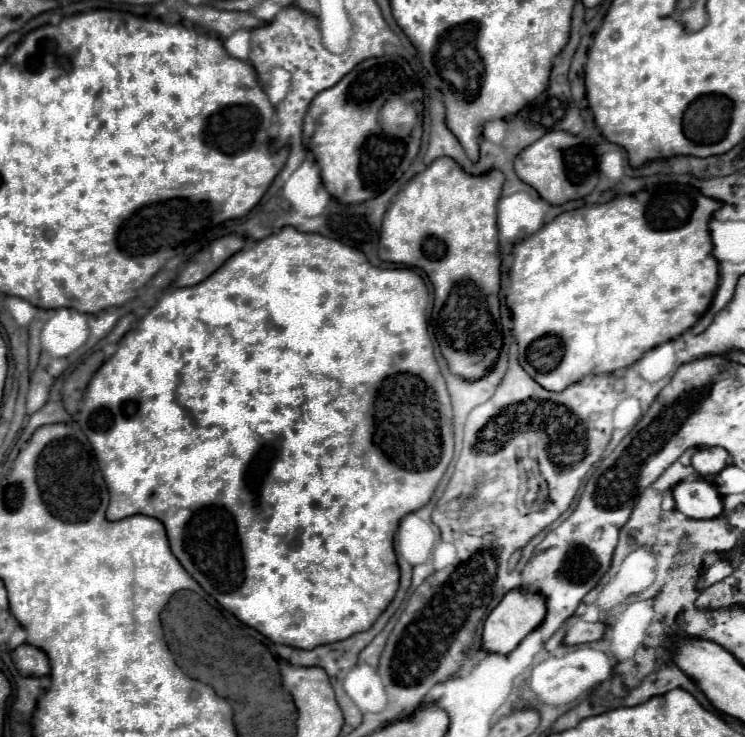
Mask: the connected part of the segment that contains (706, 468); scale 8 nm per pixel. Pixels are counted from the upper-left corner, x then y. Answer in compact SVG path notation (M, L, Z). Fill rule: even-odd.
M700 448L692 456L692 466L698 474L718 474L728 464L728 452L724 448Z

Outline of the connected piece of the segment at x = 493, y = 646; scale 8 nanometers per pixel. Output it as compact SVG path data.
M510 590L502 602L488 614L482 630L482 650L492 654L510 654L534 628L542 624L546 614L544 598L540 594L530 594L526 590Z

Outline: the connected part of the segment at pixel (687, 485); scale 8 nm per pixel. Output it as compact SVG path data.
M682 480L672 488L676 510L688 518L708 520L722 514L722 500L716 488L704 480Z

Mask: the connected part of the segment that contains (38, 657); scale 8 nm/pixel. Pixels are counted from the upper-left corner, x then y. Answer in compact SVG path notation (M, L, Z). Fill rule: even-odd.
M22 644L12 650L12 662L22 676L46 676L50 674L50 664L46 654L30 644Z

